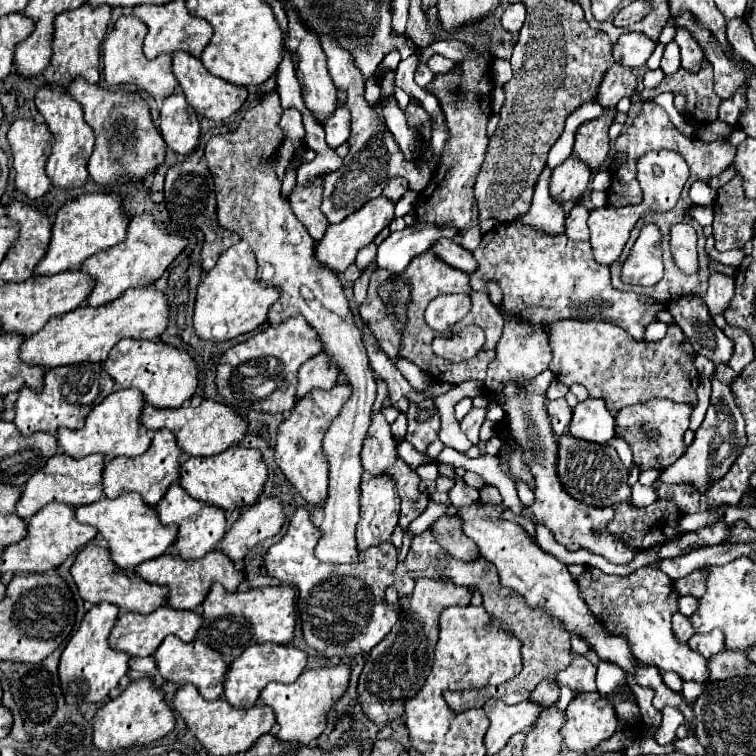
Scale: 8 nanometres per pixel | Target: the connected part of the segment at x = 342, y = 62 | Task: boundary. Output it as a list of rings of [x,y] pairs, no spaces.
[[[326,35],[320,37],[320,43],[322,43],[322,49],[328,57],[328,71],[332,75],[332,81],[334,81],[336,89],[346,93],[344,107],[350,111],[350,137],[346,139],[348,155],[344,157],[340,169],[322,175],[324,187],[322,187],[320,209],[326,215],[326,219],[330,221],[330,225],[336,225],[342,219],[346,219],[348,215],[352,215],[354,211],[358,211],[364,203],[382,195],[384,183],[388,179],[392,179],[392,175],[404,177],[408,181],[410,189],[414,189],[416,193],[420,193],[428,185],[432,175],[428,171],[430,169],[428,165],[406,161],[406,157],[400,151],[396,139],[392,137],[392,133],[380,121],[376,109],[372,109],[366,103],[366,99],[364,99],[364,79],[360,75],[360,69],[354,65],[352,55],[348,51],[344,51],[334,39],[328,39]]]

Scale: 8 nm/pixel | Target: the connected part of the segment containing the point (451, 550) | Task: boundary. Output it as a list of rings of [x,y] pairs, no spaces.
[[[438,519],[432,525],[432,533],[436,541],[446,549],[446,553],[454,559],[474,561],[478,557],[474,541],[460,531],[460,519]]]

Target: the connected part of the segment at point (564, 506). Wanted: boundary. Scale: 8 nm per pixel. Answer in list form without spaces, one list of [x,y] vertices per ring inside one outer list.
[[[546,369],[540,375],[536,375],[534,379],[526,381],[522,387],[508,385],[504,389],[504,395],[500,395],[500,399],[496,399],[496,403],[500,407],[504,407],[504,411],[508,413],[508,423],[524,451],[524,459],[526,459],[526,463],[534,475],[534,481],[536,481],[536,491],[534,491],[536,501],[532,507],[524,509],[524,515],[532,517],[534,521],[544,523],[554,533],[556,541],[562,545],[576,543],[582,549],[588,549],[596,555],[606,557],[614,565],[628,565],[634,561],[638,551],[624,547],[624,543],[620,543],[620,539],[616,539],[614,535],[608,535],[608,531],[604,531],[606,523],[609,523],[614,517],[614,509],[612,507],[590,507],[586,503],[572,499],[562,489],[562,485],[556,477],[556,437],[552,433],[550,419],[544,409],[544,401],[546,401],[544,393],[552,379],[554,379],[552,371]]]

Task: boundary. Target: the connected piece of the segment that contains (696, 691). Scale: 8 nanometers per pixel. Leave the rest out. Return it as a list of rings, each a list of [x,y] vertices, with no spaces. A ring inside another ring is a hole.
[[[684,681],[684,687],[682,687],[682,695],[686,699],[686,703],[692,703],[698,695],[702,693],[702,683],[692,683],[692,681]]]

